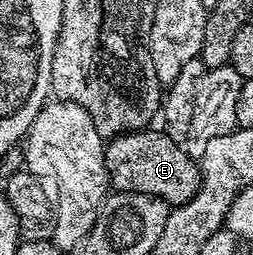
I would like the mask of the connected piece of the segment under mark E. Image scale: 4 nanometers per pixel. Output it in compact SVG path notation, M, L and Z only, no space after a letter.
M153 127L114 136L105 146L105 166L109 172L109 184L116 192L146 193L170 207L187 203L201 182L200 164L178 142Z

